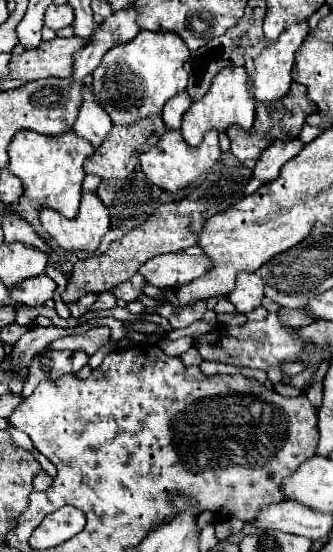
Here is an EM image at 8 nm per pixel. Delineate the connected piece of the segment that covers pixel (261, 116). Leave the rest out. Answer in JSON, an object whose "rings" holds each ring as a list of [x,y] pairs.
{"rings":[[[291,83],[291,89],[285,97],[281,97],[275,103],[257,103],[255,107],[255,123],[251,131],[243,131],[241,127],[229,127],[227,137],[231,141],[231,153],[239,157],[243,163],[251,165],[259,159],[259,155],[275,141],[275,139],[295,139],[301,133],[301,127],[305,123],[305,117],[315,113],[317,107],[315,103],[305,95],[305,87],[299,83]]]}

